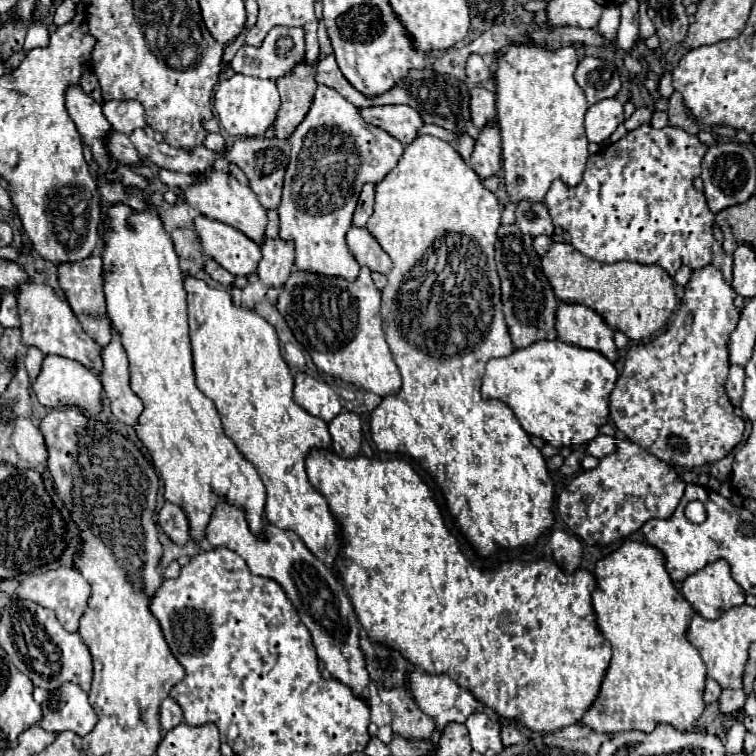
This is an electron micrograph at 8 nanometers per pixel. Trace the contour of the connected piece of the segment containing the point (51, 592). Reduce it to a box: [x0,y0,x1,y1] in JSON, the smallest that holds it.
[17,565,91,633]

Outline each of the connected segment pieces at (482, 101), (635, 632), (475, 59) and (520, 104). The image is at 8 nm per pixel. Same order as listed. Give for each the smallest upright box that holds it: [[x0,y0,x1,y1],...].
[[469,87,495,129],[581,541,705,735],[467,55,489,85],[497,45,589,223]]

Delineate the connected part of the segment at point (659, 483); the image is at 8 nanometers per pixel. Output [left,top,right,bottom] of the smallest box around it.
[557,437,685,545]

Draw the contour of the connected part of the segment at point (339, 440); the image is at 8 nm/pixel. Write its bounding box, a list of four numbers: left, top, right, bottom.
[329,411,361,459]

